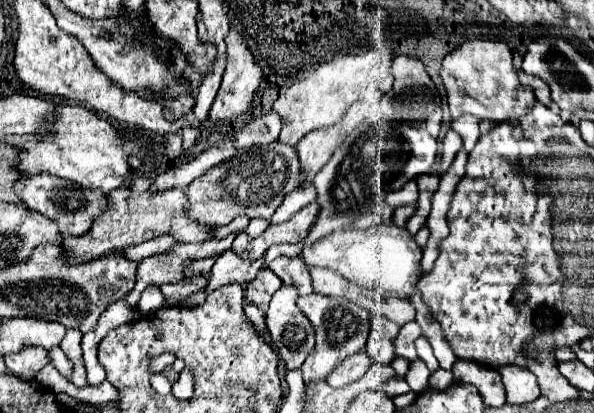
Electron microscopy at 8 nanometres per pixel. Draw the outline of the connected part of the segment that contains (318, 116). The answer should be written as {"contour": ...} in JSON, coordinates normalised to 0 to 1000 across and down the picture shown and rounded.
{"contour":[[[650,111],[623,116],[609,131],[582,131],[572,140],[562,140],[549,155],[542,155],[525,184],[519,184],[508,199],[492,203],[481,228],[475,228],[458,266],[475,286],[475,320],[468,329],[468,344],[498,354],[505,334],[512,334],[519,320],[559,305],[576,291],[586,257],[606,237],[613,237],[623,218],[640,218],[643,228],[660,213],[660,174],[657,174],[657,145],[663,126]]]}

